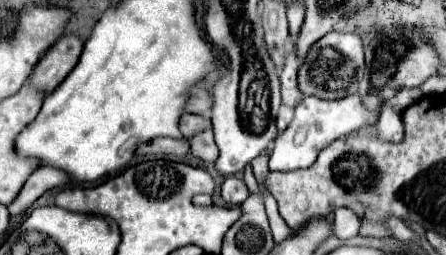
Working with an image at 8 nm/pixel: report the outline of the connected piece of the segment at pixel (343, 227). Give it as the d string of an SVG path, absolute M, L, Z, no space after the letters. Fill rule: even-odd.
M350 211L348 213L350 217L336 217L334 219L334 233L340 237L340 239L350 239L354 235L358 235L358 227L360 227L360 221L358 217Z

